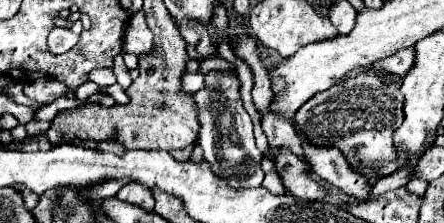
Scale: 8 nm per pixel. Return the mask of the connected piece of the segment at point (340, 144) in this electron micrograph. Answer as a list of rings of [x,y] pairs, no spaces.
[[[370,66],[368,72],[346,78],[346,82],[340,82],[310,98],[310,102],[298,110],[292,124],[306,136],[310,144],[338,148],[352,170],[360,172],[362,176],[370,178],[372,174],[378,174],[378,178],[386,178],[398,172],[402,162],[406,162],[406,154],[398,154],[394,148],[394,132],[404,118],[400,84],[400,80],[388,80],[388,72]]]

